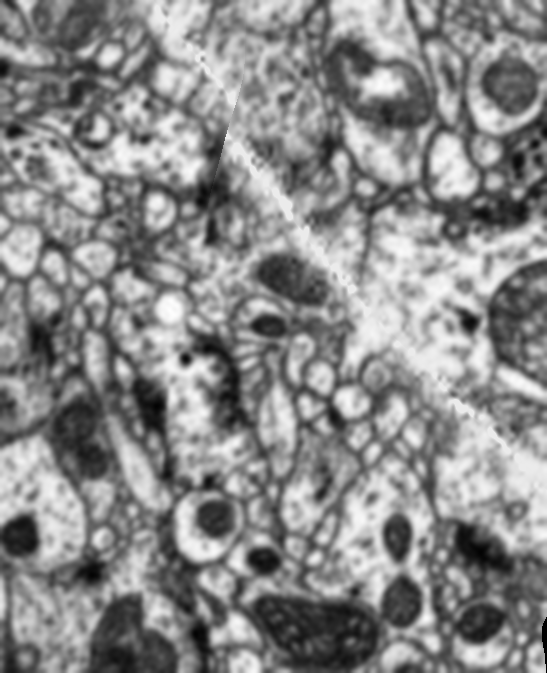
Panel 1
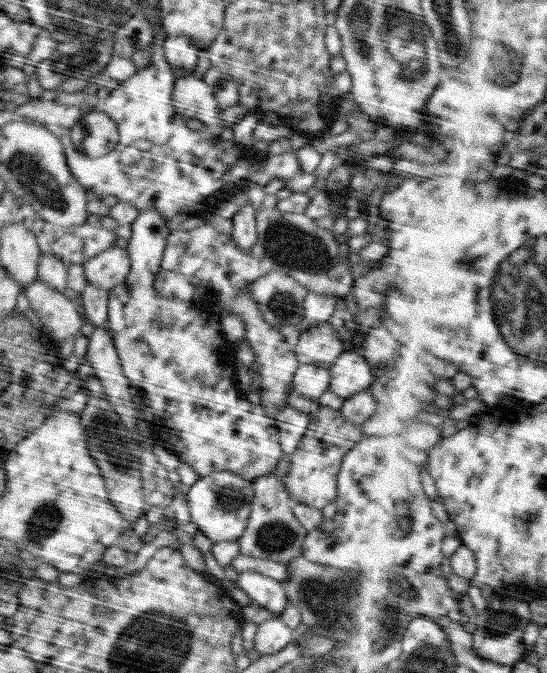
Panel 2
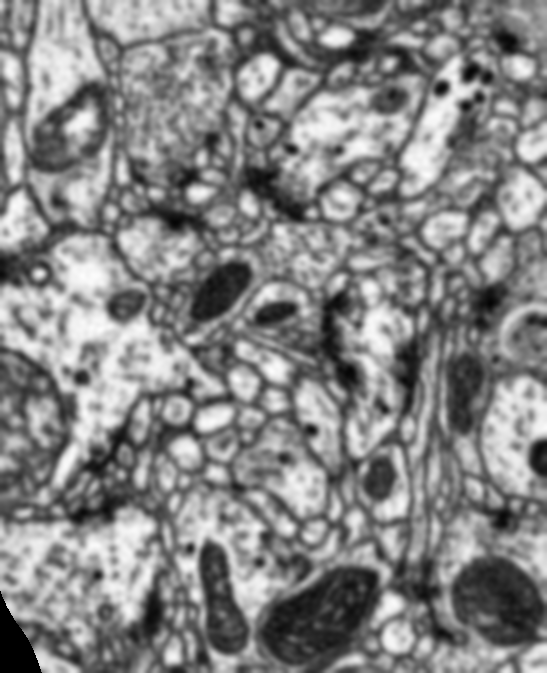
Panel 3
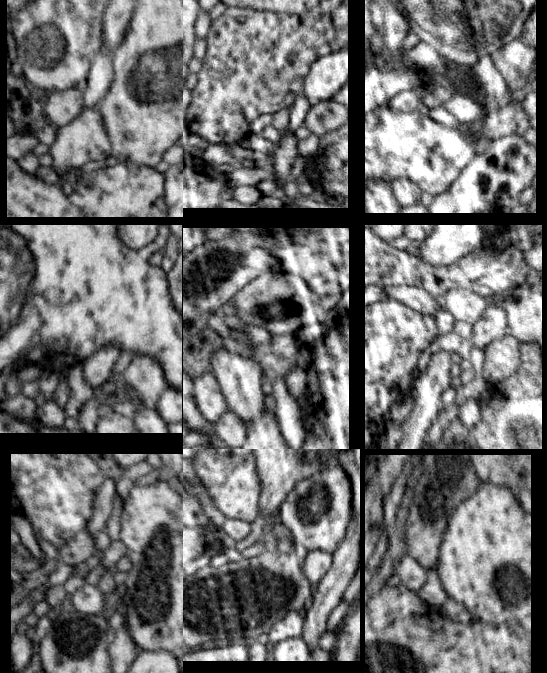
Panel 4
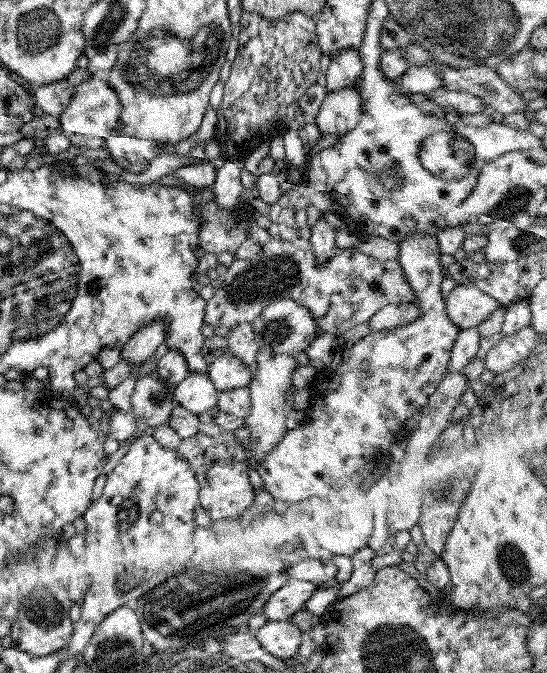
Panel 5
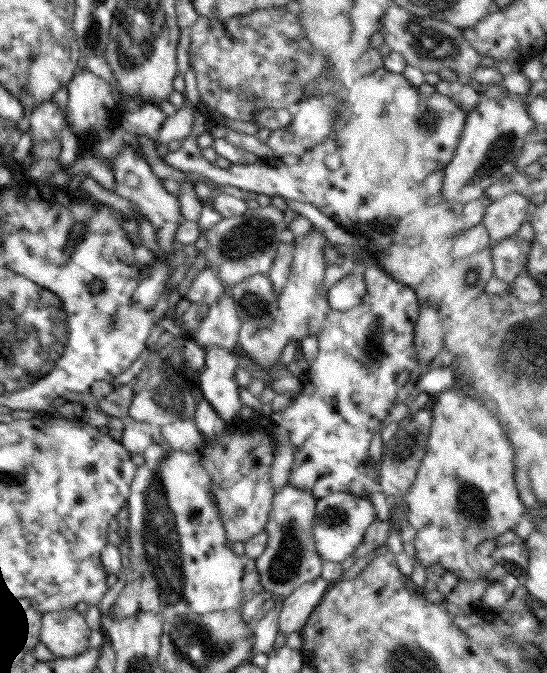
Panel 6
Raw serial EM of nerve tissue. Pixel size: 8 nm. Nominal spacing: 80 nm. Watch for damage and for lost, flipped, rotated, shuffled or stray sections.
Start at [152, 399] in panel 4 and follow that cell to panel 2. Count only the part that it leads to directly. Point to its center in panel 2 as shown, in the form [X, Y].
[379, 347]

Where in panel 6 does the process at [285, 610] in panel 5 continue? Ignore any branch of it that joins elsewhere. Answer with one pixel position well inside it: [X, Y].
[297, 609]

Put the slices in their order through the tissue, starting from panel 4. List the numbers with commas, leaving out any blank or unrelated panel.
4, 3, 1, 5, 2, 6

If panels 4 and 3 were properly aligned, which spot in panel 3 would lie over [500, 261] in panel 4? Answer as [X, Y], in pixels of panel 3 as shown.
[481, 163]

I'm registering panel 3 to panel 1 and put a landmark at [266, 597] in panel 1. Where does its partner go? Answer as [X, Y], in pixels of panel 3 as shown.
[351, 573]

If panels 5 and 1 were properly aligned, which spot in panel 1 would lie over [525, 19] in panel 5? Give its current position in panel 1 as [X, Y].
[35, 6]

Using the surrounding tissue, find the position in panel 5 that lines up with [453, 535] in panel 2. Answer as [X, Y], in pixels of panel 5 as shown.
[76, 527]

